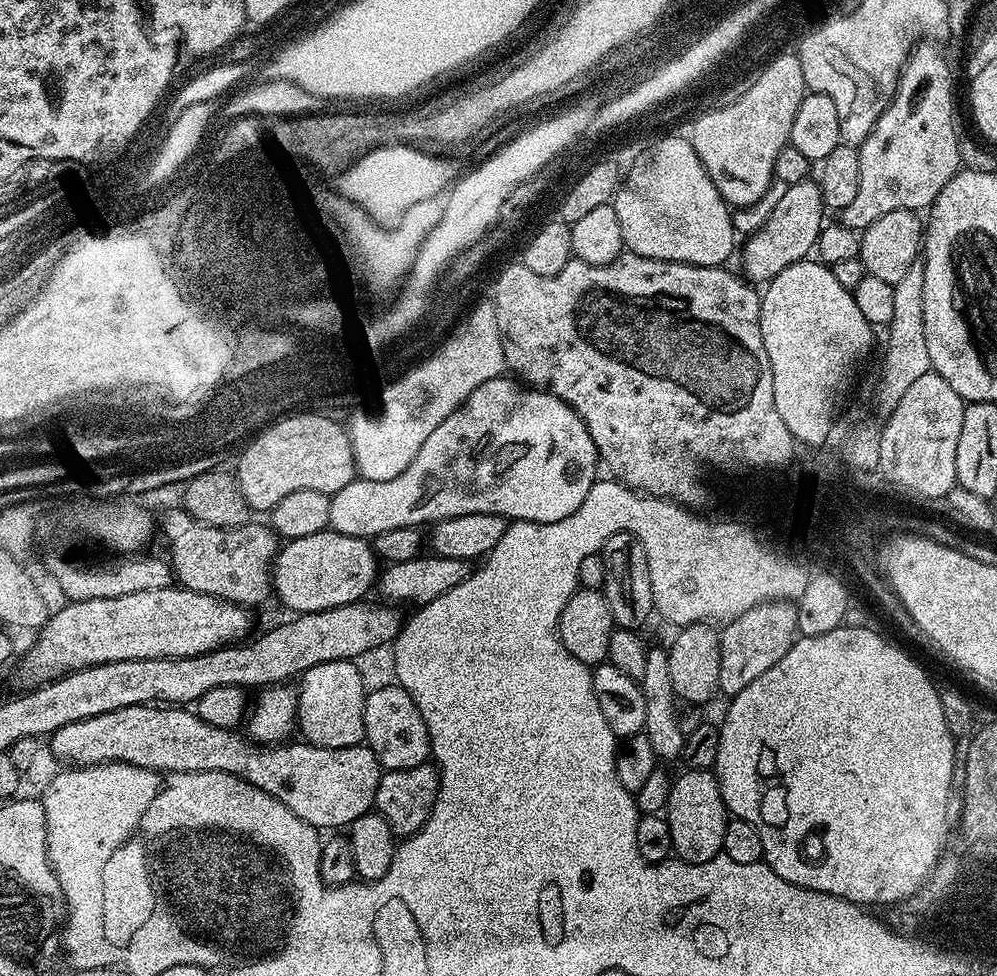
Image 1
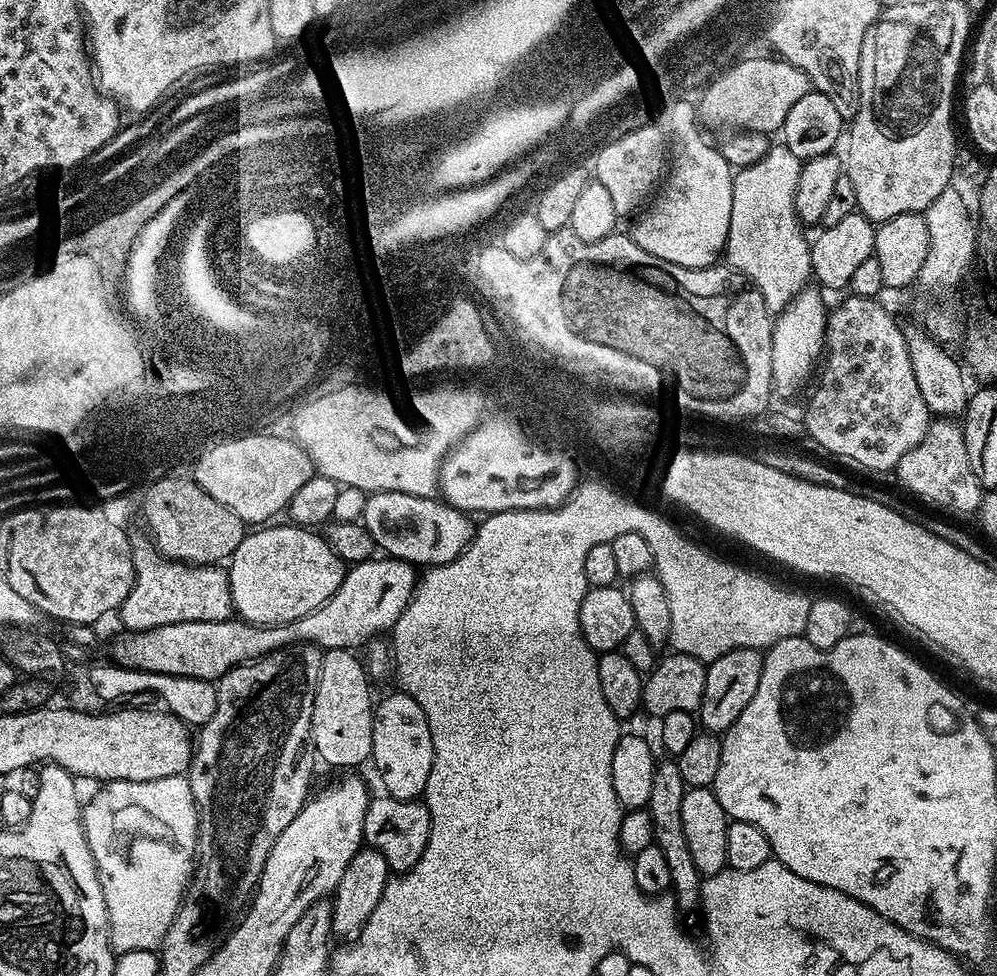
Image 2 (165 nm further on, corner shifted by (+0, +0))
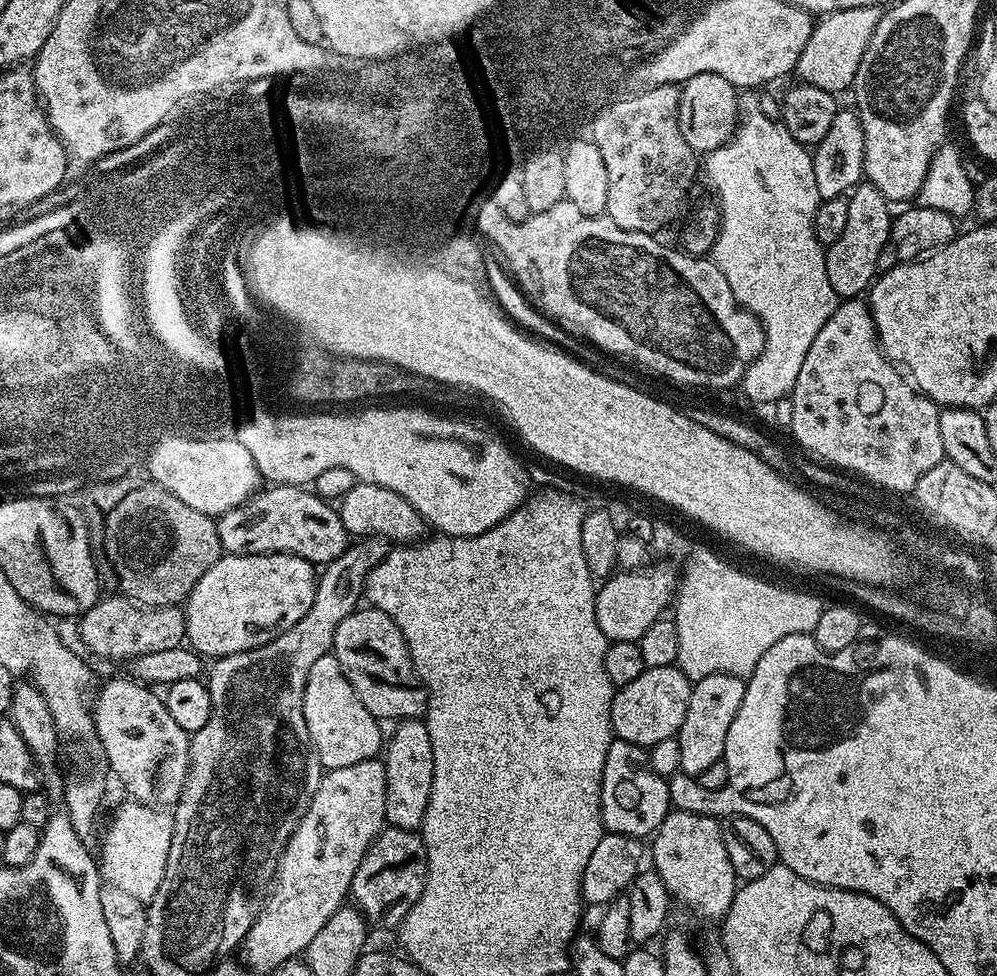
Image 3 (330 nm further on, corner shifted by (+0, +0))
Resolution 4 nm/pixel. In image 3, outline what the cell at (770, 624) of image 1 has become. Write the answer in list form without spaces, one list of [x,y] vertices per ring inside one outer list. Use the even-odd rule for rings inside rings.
[[[710,674],[693,683],[686,718],[682,718],[682,726],[674,740],[674,745],[680,751],[679,771],[699,778],[702,770],[724,759],[726,734],[730,731],[730,722],[734,722],[734,714],[738,714],[738,706],[742,706],[744,686],[745,681],[734,674]]]

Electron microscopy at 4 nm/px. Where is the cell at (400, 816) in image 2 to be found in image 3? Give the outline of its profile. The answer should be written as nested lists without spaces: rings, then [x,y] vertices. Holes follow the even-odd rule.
[[[385,827],[366,850],[352,879],[350,900],[369,925],[399,925],[404,915],[418,902],[428,877],[428,845],[416,830]]]

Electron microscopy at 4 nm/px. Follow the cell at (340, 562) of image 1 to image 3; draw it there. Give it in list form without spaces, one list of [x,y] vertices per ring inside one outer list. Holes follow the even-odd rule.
[[[263,552],[262,554],[246,554],[245,556],[234,556],[231,554],[221,555],[220,560],[218,562],[214,562],[214,566],[210,566],[210,570],[206,570],[206,574],[202,574],[202,578],[196,583],[194,590],[189,594],[186,601],[184,630],[186,633],[187,643],[204,658],[219,658],[222,656],[229,656],[230,654],[245,652],[246,650],[254,650],[258,646],[262,646],[266,642],[270,642],[274,638],[278,638],[278,634],[282,634],[286,630],[290,630],[290,626],[294,626],[294,622],[301,620],[306,614],[306,610],[310,610],[310,606],[314,606],[317,587],[317,569],[309,560],[303,560],[294,554]]]

